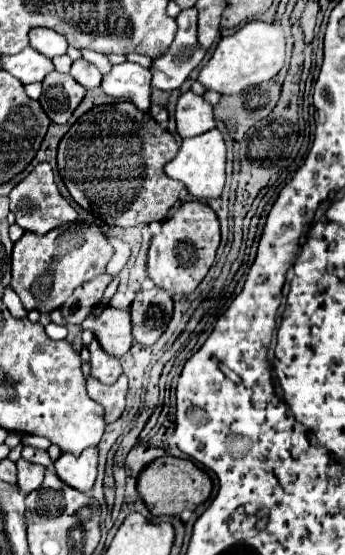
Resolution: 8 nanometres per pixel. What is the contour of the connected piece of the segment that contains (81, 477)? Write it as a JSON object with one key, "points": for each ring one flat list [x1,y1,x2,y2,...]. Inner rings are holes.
{"points":[[90,447,82,451,82,455,74,457,72,453,62,453,54,463,58,477,70,487,88,493,96,481,98,471,98,447]]}

